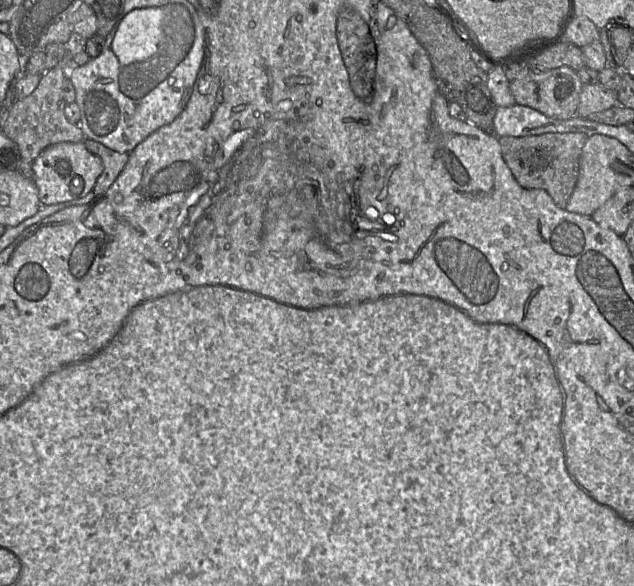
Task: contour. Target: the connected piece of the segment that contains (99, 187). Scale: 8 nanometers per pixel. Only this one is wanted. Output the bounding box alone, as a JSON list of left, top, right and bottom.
[84,139,129,195]

